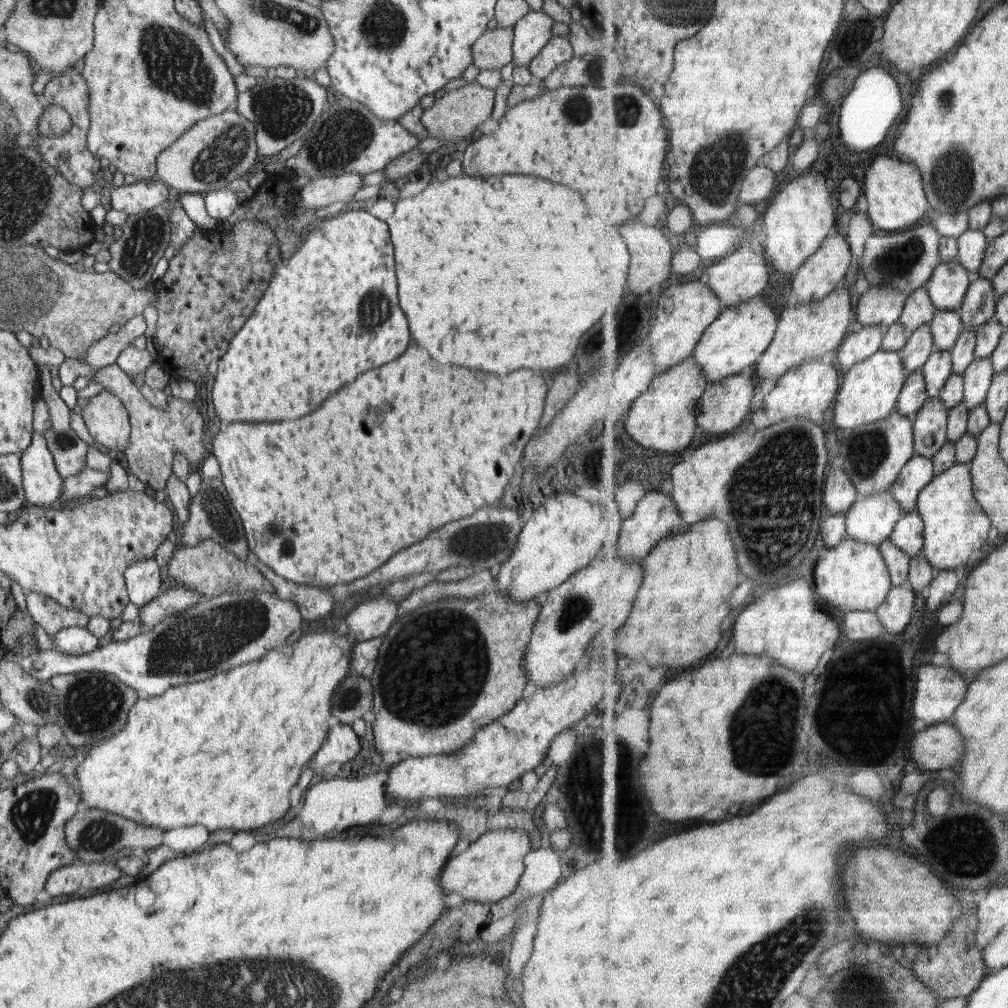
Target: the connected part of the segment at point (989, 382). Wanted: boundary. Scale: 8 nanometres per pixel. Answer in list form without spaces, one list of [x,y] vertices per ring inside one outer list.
[[[982,356],[965,372],[966,398],[968,406],[974,408],[987,402],[996,378],[997,368],[992,357]]]

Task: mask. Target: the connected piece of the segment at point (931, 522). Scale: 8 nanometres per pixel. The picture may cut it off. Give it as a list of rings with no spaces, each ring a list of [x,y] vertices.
[[[959,462],[946,472],[938,473],[919,498],[919,512],[926,520],[926,549],[924,554],[941,570],[960,568],[975,561],[988,536],[994,530],[994,520],[977,499],[972,464]]]

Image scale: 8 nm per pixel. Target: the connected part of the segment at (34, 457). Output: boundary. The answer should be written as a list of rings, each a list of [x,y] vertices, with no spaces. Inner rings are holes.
[[[34,433],[31,443],[20,455],[22,484],[27,505],[47,506],[56,502],[62,492],[63,479],[58,474],[43,435]]]

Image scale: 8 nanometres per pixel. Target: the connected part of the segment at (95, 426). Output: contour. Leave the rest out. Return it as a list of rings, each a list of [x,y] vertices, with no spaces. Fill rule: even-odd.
[[[101,391],[89,398],[89,402],[83,407],[81,415],[85,422],[85,428],[94,437],[96,442],[103,444],[108,449],[118,448],[124,452],[129,443],[131,424],[129,414],[124,403],[110,391]]]

